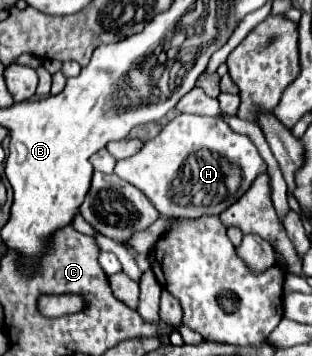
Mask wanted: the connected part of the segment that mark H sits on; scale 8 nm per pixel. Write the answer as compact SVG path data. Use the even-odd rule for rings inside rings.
M179 114L155 138L145 142L141 152L119 160L115 166L119 178L137 186L159 214L169 218L221 214L235 204L265 170L267 164L247 136L233 132L223 118L197 114Z

